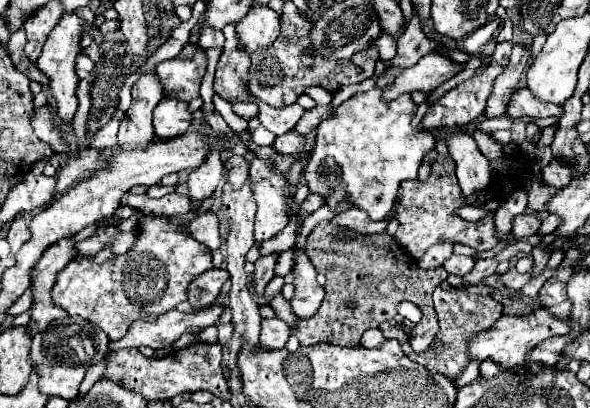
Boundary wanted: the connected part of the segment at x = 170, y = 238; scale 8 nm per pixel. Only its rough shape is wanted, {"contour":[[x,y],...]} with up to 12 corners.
{"contour":[[147,214],[123,256],[77,256],[53,302],[119,340],[187,298],[211,250]]}

